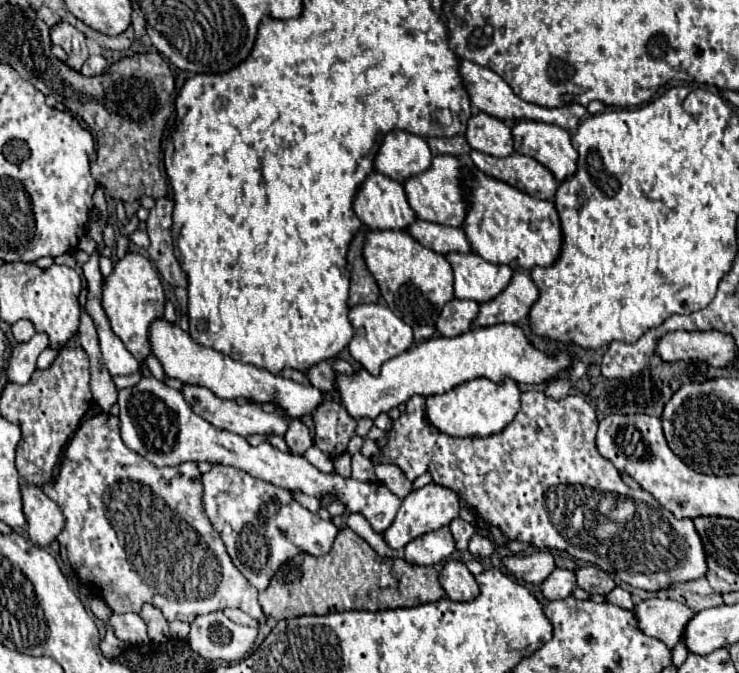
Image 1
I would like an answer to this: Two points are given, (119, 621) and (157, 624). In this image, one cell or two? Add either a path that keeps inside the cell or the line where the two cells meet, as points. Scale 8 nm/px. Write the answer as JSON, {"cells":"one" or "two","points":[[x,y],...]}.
{"cells":"two","points":[[140,613],[140,616],[142,616],[144,622],[146,622],[146,626],[148,627],[148,634],[150,635],[151,643]]}

